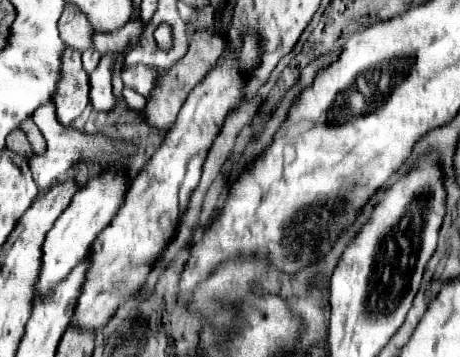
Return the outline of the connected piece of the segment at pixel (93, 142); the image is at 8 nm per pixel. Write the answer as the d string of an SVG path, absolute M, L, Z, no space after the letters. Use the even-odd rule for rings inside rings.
M43 104L41 108L37 108L37 112L33 112L35 116L35 124L39 126L39 130L43 132L45 140L47 140L47 154L45 158L33 158L31 160L31 168L33 168L33 174L35 174L35 184L39 188L49 188L51 182L63 174L69 166L75 166L77 162L83 162L83 160L97 160L101 156L113 156L115 148L119 148L119 140L115 138L109 138L105 134L85 134L85 132L79 132L71 126L63 126L59 120L57 120L57 114L55 114L55 104Z

